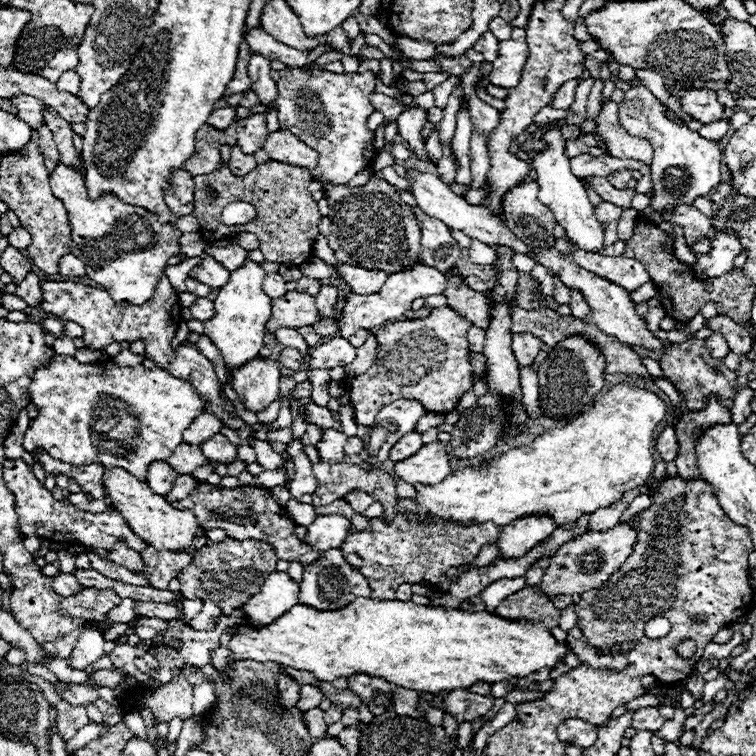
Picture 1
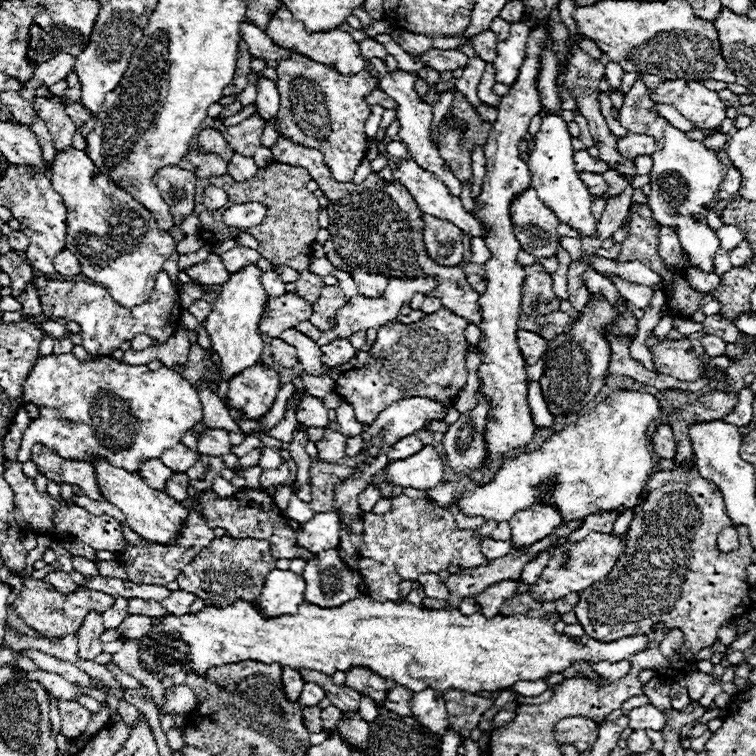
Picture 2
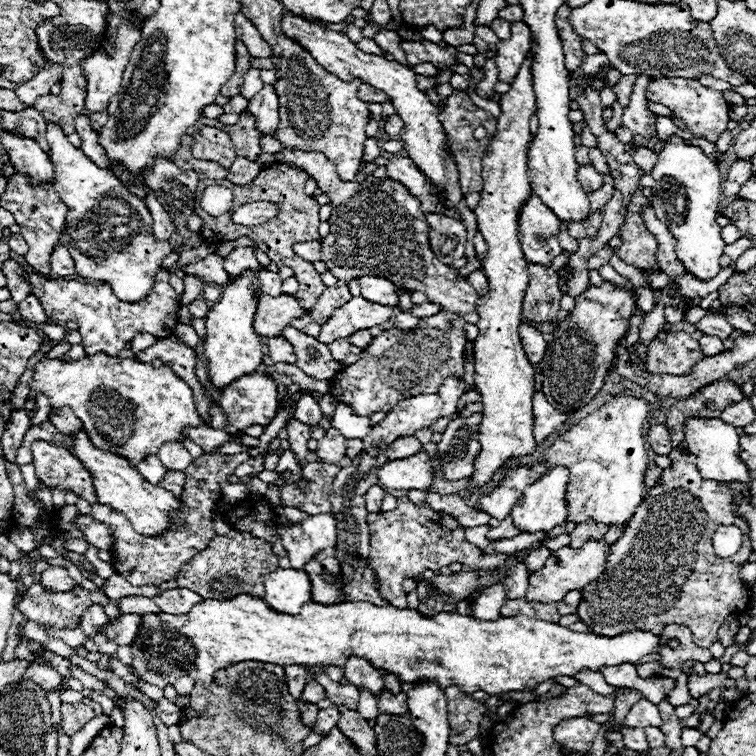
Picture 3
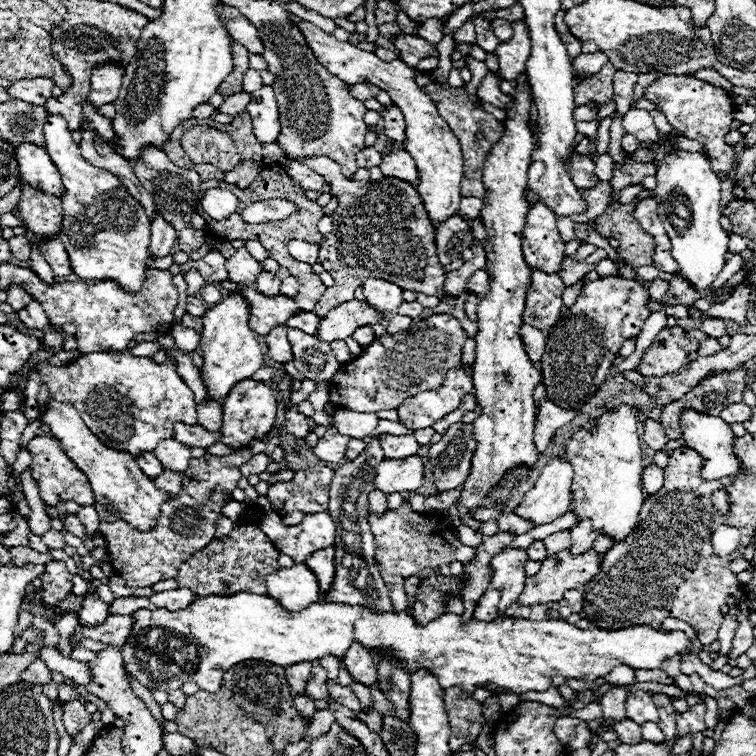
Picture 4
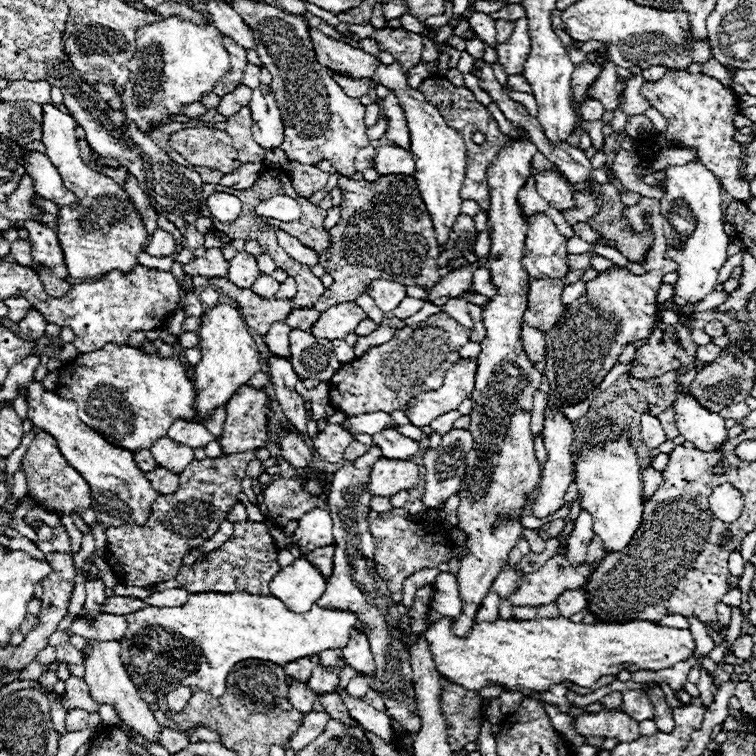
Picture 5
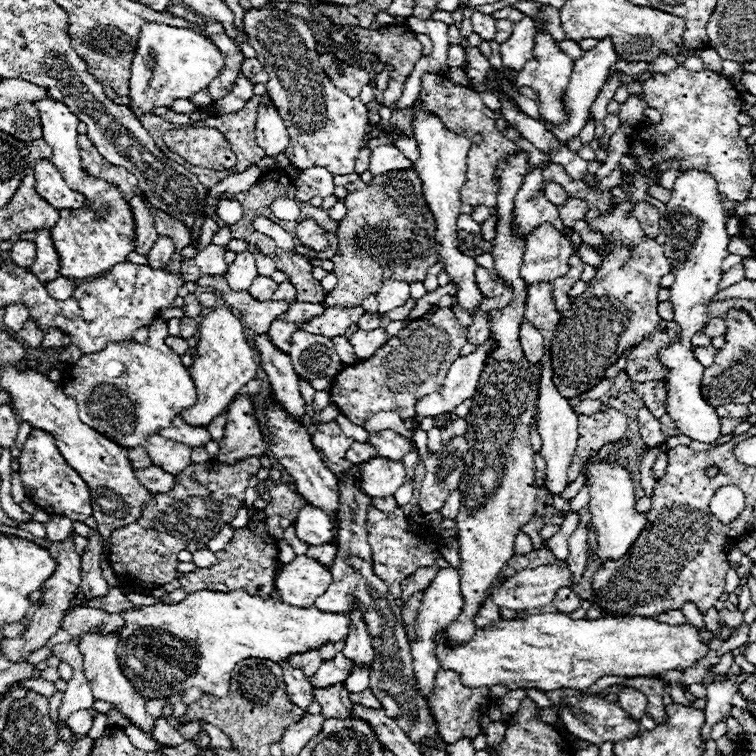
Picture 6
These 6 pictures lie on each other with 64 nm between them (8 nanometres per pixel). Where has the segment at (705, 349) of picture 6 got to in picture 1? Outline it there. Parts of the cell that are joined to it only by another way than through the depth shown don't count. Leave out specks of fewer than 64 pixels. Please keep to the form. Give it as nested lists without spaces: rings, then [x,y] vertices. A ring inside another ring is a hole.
[[[712,334],[712,336],[708,336],[706,338],[706,348],[708,348],[708,352],[710,352],[710,356],[714,356],[714,358],[724,358],[726,354],[728,354],[728,344],[726,344],[726,340],[720,336],[720,334]]]

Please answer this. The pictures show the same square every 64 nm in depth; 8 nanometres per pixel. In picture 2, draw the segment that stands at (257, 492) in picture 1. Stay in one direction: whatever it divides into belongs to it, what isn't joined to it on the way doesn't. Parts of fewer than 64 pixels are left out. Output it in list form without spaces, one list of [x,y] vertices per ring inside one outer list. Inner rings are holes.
[[[246,488],[230,500],[218,498],[214,492],[206,492],[206,496],[202,498],[202,510],[204,510],[204,516],[212,528],[222,526],[228,530],[230,536],[254,536],[258,540],[270,542],[274,558],[288,558],[288,560],[292,560],[294,556],[306,556],[308,560],[314,558],[314,554],[308,554],[300,548],[294,548],[296,534],[290,526],[284,524],[284,516],[278,512],[280,508],[274,504],[274,500],[266,492]]]

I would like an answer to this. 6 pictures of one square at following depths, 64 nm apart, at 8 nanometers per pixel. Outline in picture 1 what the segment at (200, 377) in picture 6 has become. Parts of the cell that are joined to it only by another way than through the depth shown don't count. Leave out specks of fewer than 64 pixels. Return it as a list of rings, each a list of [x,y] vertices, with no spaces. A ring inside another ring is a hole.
[[[246,260],[246,264],[242,264],[242,268],[232,272],[230,282],[220,288],[220,292],[214,300],[214,318],[204,322],[204,334],[222,352],[222,358],[224,358],[228,370],[240,368],[246,362],[258,358],[258,352],[264,346],[264,342],[262,342],[264,332],[266,332],[264,324],[272,312],[272,298],[266,296],[266,292],[262,290],[264,276],[266,276],[266,272],[260,268],[260,264]]]

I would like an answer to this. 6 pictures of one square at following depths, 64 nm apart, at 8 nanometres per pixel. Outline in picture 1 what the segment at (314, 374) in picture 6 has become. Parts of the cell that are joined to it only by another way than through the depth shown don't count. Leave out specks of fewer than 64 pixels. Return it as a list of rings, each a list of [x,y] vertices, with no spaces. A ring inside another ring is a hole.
[[[280,328],[278,332],[274,332],[274,336],[276,336],[276,340],[280,342],[280,344],[284,344],[284,346],[290,346],[290,348],[296,348],[304,358],[308,358],[310,354],[310,346],[308,346],[308,342],[298,334],[298,330],[294,330],[294,328]]]

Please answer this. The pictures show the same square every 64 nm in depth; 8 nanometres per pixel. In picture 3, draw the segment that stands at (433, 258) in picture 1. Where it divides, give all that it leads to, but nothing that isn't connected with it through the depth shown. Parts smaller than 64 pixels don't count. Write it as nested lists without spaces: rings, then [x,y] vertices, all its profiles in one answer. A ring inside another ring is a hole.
[[[426,214],[426,220],[430,224],[430,248],[434,248],[438,260],[450,266],[456,258],[462,258],[466,226],[460,220],[438,214]]]

